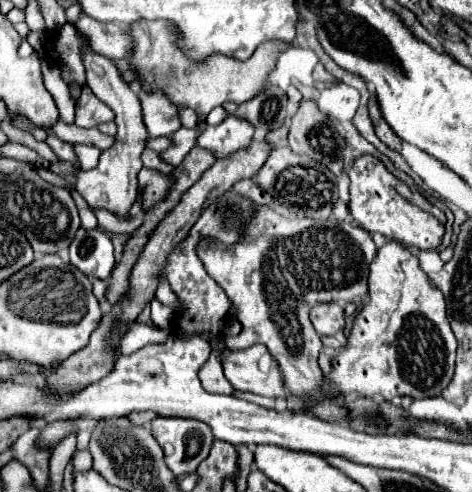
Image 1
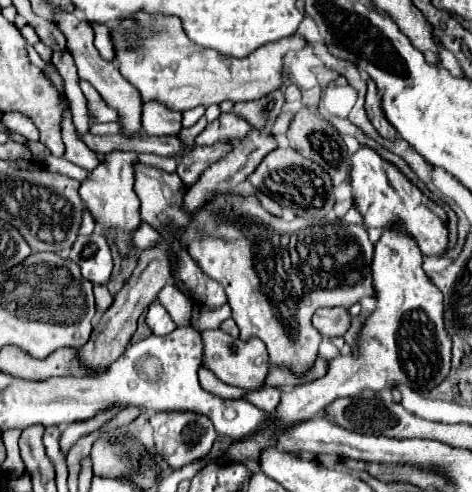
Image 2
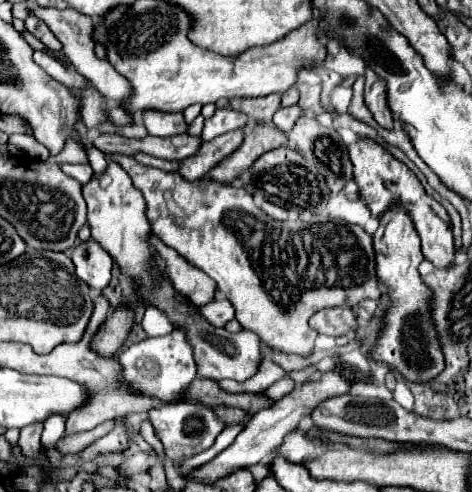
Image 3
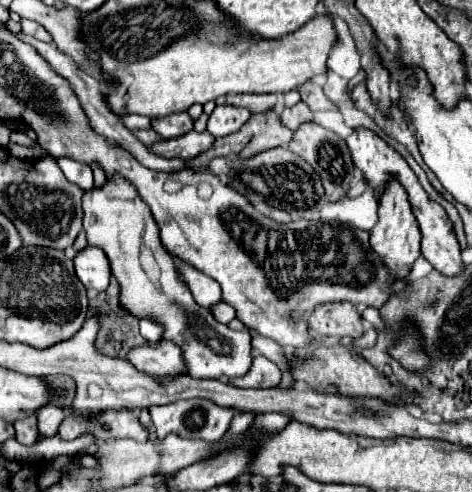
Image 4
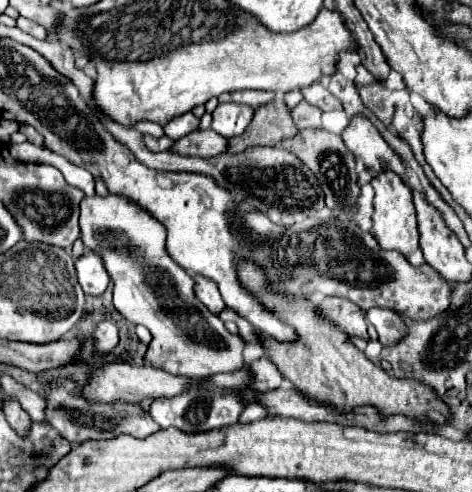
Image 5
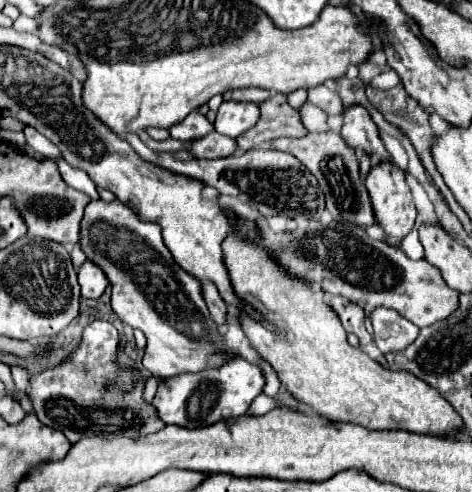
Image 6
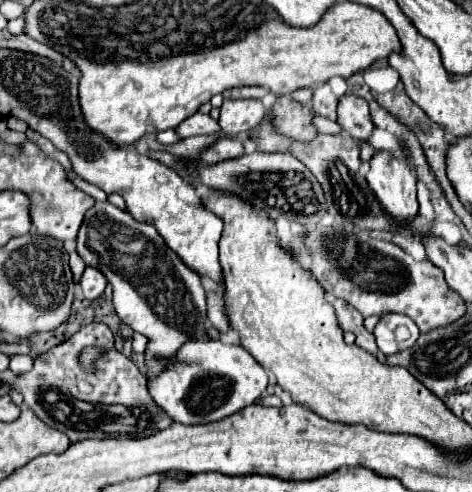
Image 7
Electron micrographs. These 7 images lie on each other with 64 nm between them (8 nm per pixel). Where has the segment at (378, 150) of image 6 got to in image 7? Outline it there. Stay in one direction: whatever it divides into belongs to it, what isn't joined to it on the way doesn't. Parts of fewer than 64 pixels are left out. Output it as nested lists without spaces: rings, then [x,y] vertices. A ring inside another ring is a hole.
[[[354,94],[338,98],[338,124],[356,140],[368,140],[374,128],[368,112],[368,102]]]

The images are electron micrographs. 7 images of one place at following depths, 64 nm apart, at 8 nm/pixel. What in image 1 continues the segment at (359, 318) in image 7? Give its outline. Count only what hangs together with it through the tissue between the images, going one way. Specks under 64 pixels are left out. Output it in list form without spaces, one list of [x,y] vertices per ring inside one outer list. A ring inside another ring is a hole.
[[[316,304],[316,308],[312,308],[310,320],[320,336],[334,336],[346,326],[344,308],[340,304]]]

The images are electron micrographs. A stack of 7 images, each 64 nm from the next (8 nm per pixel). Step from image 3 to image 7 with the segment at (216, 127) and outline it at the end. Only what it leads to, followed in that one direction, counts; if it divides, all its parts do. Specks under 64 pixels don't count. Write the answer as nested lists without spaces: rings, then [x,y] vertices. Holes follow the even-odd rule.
[[[224,100],[220,108],[220,130],[228,136],[238,136],[260,124],[266,108],[260,100]]]

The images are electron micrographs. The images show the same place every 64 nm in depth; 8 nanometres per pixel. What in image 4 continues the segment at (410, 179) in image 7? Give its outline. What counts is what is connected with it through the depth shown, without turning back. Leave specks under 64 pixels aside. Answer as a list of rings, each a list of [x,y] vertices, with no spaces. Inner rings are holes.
[[[392,178],[382,188],[382,194],[378,200],[378,222],[370,232],[370,244],[398,278],[406,278],[412,270],[412,262],[420,256],[420,230],[418,230],[412,206],[408,202],[408,194]]]

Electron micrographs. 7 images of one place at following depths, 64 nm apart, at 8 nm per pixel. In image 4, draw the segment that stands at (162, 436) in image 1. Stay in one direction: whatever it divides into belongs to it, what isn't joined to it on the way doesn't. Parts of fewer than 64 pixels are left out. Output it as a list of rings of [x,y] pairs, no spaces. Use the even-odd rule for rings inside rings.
[[[204,398],[176,400],[176,402],[170,402],[164,406],[150,408],[152,424],[154,424],[158,436],[166,436],[168,432],[176,432],[184,438],[202,438],[208,442],[216,442],[226,434],[226,430],[230,428],[230,422],[234,418],[234,412],[236,412],[236,408],[232,408],[232,406],[218,406],[216,402],[204,400]]]

